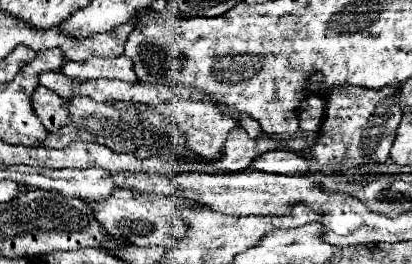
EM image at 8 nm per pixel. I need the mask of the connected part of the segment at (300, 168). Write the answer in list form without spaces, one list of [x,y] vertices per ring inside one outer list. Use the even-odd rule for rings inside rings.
[[[267,151],[261,157],[255,157],[253,165],[267,173],[285,173],[285,175],[301,175],[311,171],[305,159],[293,151]]]

